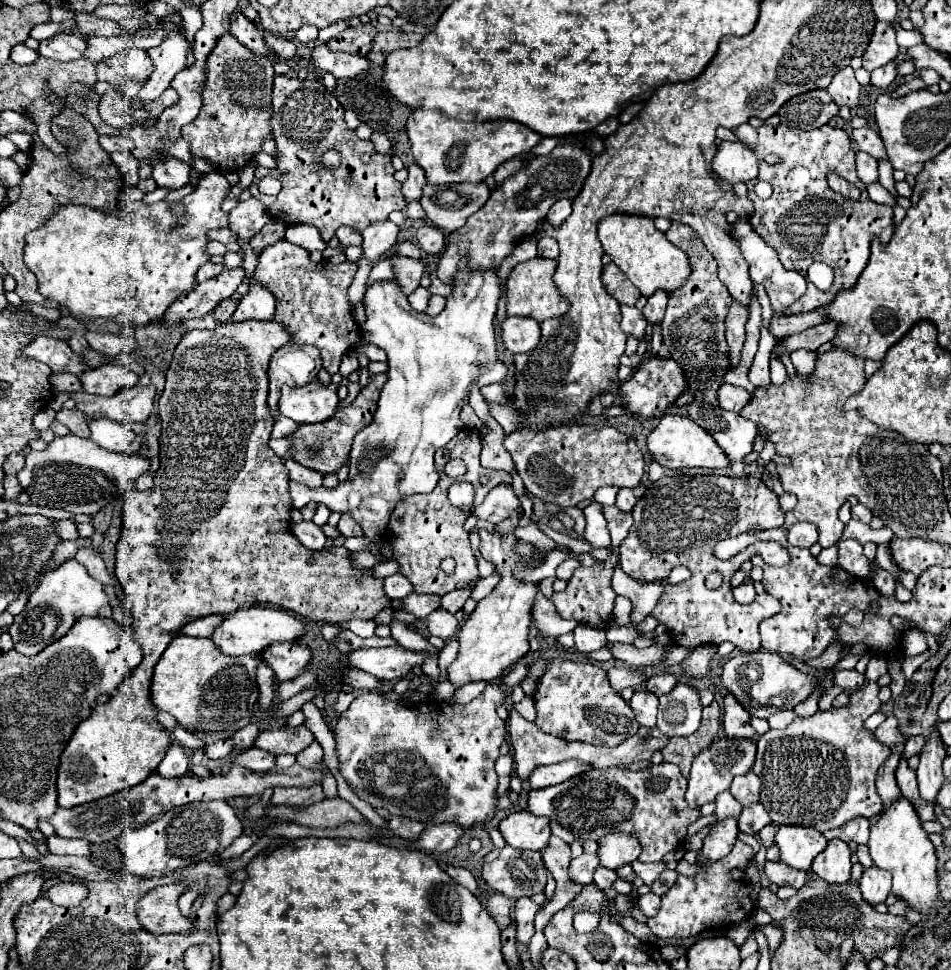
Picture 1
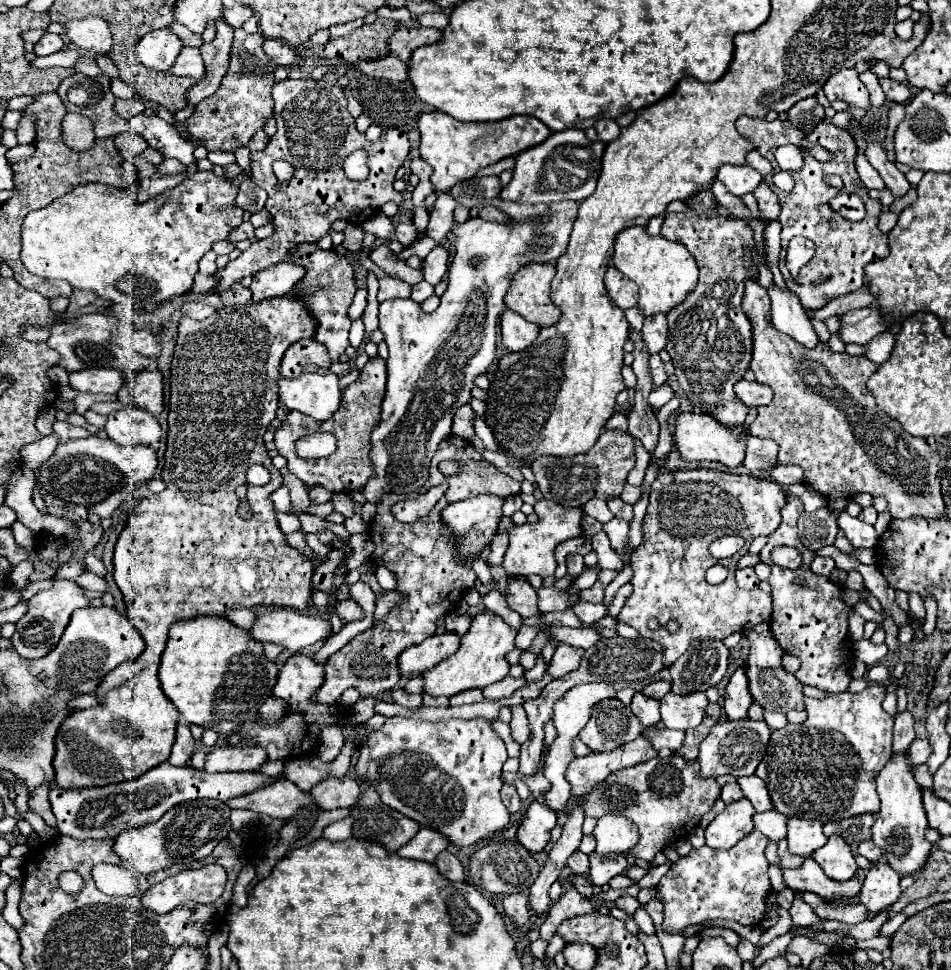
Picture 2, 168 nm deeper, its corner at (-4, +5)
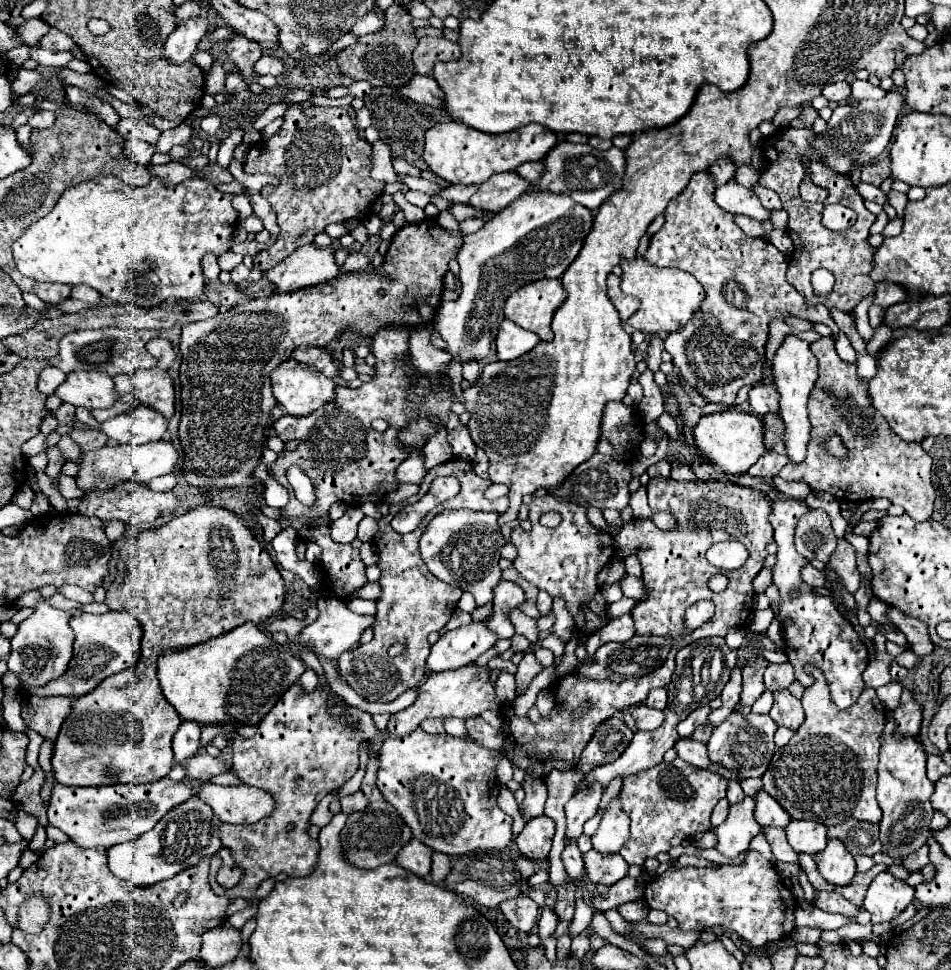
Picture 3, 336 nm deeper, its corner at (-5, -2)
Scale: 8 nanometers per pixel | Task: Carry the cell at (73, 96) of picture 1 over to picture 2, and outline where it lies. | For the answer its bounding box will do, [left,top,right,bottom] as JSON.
[58,74,128,138]

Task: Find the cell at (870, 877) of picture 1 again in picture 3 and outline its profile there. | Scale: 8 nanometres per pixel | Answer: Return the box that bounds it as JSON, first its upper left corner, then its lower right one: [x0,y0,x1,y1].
[863,873,913,923]

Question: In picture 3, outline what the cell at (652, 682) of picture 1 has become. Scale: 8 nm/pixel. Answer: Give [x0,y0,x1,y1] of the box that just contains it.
[645,689,667,709]

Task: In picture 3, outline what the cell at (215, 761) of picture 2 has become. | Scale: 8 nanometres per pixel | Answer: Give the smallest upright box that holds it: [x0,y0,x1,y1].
[181,753,229,781]

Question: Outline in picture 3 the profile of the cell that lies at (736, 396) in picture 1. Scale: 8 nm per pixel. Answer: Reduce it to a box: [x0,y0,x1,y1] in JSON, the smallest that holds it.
[749,383,779,415]

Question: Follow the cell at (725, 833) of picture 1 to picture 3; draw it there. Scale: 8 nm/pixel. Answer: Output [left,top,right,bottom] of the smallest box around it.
[713,797,761,857]

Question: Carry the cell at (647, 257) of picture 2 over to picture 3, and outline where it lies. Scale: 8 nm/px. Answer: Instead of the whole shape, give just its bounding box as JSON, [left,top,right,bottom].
[621,257,705,333]

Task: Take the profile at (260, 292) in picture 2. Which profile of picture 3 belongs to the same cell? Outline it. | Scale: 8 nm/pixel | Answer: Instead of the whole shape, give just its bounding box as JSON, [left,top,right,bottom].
[263,243,339,291]

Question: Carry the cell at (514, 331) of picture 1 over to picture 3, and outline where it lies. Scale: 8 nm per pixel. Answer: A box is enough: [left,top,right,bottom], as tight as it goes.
[495,319,539,361]

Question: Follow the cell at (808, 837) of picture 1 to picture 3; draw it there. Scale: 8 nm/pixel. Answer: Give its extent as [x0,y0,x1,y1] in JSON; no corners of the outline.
[785,821,827,855]

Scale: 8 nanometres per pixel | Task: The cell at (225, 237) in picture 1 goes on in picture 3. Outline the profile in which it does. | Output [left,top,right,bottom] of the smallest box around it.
[231,235,277,255]

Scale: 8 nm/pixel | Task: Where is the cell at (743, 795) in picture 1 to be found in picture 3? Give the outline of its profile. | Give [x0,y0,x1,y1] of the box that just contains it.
[755,791,789,829]

